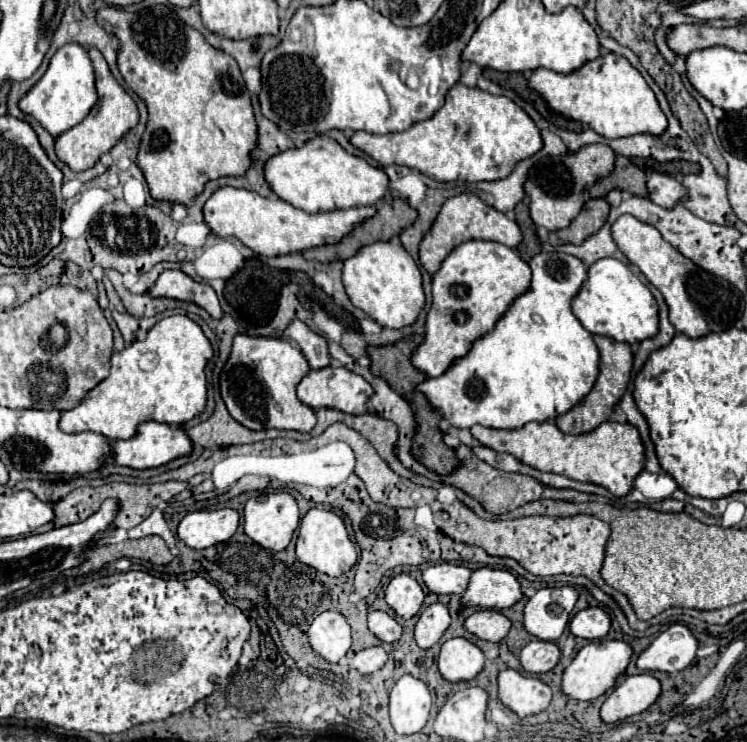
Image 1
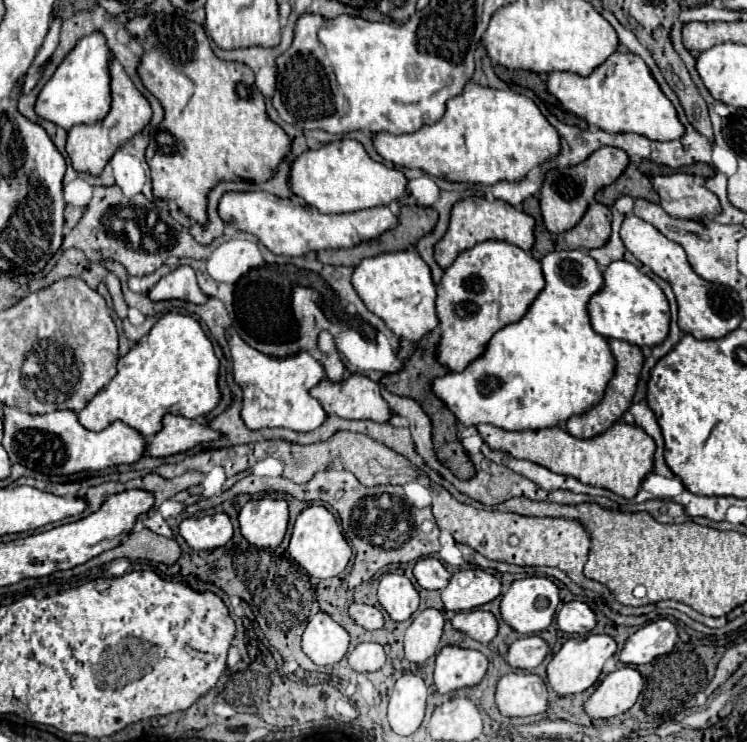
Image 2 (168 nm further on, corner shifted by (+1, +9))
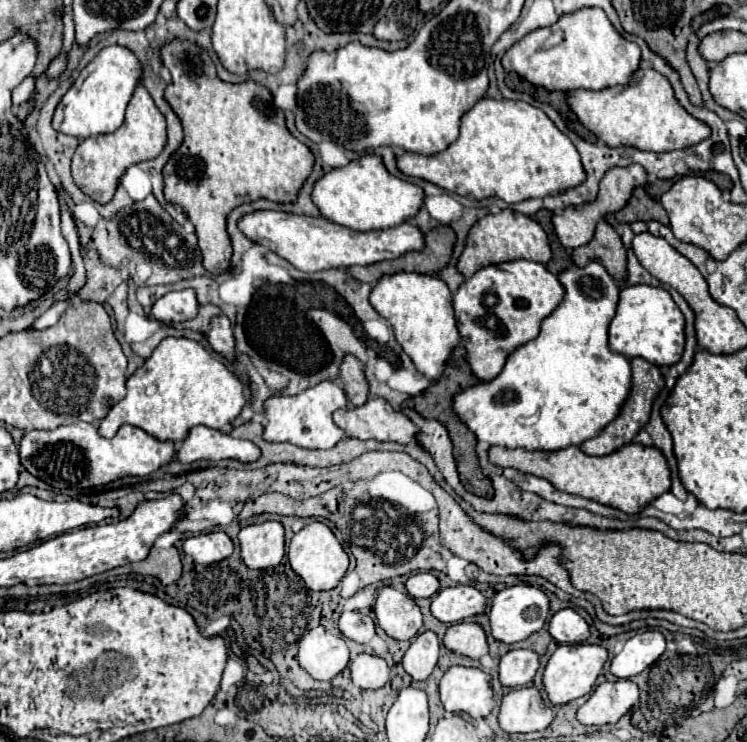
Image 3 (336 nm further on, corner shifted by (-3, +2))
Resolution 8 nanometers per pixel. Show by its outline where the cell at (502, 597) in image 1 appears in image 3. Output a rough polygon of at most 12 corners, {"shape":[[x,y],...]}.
{"shape":[[472,585],[434,595],[430,613],[456,623],[484,611],[484,595]]}

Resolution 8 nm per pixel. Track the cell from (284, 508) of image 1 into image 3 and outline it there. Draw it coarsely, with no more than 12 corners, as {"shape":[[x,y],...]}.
{"shape":[[278,521],[248,525],[238,533],[250,569],[278,567],[284,527]]}

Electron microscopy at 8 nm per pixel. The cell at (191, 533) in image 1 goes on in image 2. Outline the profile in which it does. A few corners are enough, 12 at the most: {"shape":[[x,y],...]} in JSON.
{"shape":[[228,514],[184,518],[180,536],[192,550],[232,538]]}

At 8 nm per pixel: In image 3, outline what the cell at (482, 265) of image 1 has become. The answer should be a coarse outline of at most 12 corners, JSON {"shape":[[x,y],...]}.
{"shape":[[536,261],[488,265],[454,295],[474,375],[492,381],[564,299]]}

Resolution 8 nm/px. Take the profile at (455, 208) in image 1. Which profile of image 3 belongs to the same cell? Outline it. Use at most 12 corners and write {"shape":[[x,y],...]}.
{"shape":[[504,209],[470,229],[458,271],[552,259],[536,219]]}

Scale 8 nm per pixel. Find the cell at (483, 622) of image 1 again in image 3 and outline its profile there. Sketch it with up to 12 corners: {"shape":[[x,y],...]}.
{"shape":[[456,623],[442,645],[480,661],[488,653],[486,633],[478,623]]}

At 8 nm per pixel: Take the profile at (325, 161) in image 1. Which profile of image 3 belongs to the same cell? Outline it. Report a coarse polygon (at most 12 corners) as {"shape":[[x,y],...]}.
{"shape":[[364,155],[316,181],[312,199],[352,231],[396,227],[422,187]]}

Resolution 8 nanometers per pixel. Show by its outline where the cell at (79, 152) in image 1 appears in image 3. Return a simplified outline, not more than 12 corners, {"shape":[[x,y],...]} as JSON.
{"shape":[[138,85],[122,127],[88,137],[72,177],[100,205],[130,165],[166,147],[166,119]]}

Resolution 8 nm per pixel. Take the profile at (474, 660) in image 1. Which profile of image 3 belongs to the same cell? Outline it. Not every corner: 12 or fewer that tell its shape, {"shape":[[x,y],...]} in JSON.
{"shape":[[450,667],[440,699],[450,713],[486,717],[490,675]]}

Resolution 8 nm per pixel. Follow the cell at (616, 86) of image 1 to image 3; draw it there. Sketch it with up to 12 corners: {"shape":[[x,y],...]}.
{"shape":[[670,81],[570,91],[568,105],[608,147],[674,151],[710,137]]}

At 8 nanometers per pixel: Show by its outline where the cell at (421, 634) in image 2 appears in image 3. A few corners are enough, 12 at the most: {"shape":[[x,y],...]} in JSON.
{"shape":[[426,631],[412,641],[402,667],[426,681],[440,653],[438,637]]}

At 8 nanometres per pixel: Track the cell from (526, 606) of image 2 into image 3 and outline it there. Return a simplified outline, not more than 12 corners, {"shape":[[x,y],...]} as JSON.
{"shape":[[520,583],[490,603],[490,635],[518,643],[544,627],[548,597]]}

